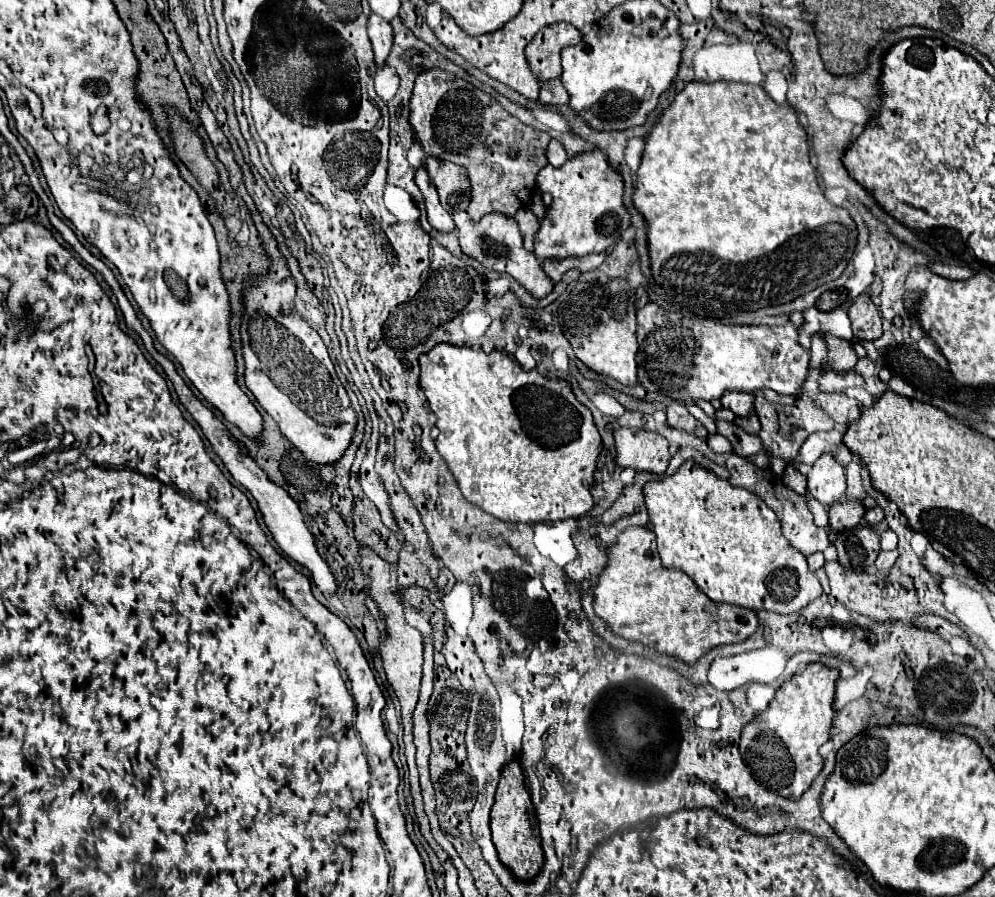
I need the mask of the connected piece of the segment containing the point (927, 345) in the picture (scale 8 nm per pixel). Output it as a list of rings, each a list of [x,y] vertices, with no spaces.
[[[924,336],[924,338],[918,342],[918,348],[922,350],[922,354],[924,354],[924,356],[932,358],[938,366],[942,366],[944,370],[948,370],[948,362],[946,362],[946,358],[942,356],[942,352],[938,350],[938,346],[934,344],[934,340],[930,340],[928,336]]]

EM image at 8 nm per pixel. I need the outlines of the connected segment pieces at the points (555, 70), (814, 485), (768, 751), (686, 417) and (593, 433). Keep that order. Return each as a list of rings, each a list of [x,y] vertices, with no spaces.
[[[558,22],[552,26],[542,28],[534,36],[534,40],[526,48],[526,58],[530,62],[532,72],[538,80],[546,82],[552,78],[560,78],[562,66],[560,66],[560,52],[562,48],[574,46],[582,40],[582,34],[578,28],[566,22]]]
[[[822,454],[816,460],[808,472],[808,492],[824,506],[838,502],[846,494],[846,474],[834,456]]]
[[[822,662],[808,664],[804,672],[794,674],[778,688],[766,712],[760,712],[742,728],[742,760],[750,768],[756,782],[766,790],[796,800],[806,792],[806,788],[810,788],[812,780],[824,768],[818,750],[830,738],[834,720],[834,684],[838,674],[840,672],[836,668],[828,668]]]
[[[672,402],[668,408],[668,424],[672,428],[678,428],[678,430],[686,430],[686,432],[694,432],[694,426],[698,420],[694,420],[694,416],[690,416],[690,412],[686,412],[686,406],[684,404],[678,404],[678,402]]]
[[[436,344],[430,352],[420,356],[420,386],[426,392],[426,398],[430,402],[432,412],[436,414],[436,426],[440,428],[440,436],[436,440],[436,448],[442,454],[442,458],[448,462],[454,478],[458,480],[458,486],[464,494],[466,500],[472,504],[478,504],[492,516],[504,520],[504,522],[524,522],[524,524],[534,524],[534,522],[554,522],[554,520],[566,520],[566,518],[582,518],[586,516],[592,506],[594,498],[590,488],[594,486],[594,472],[596,472],[596,460],[602,452],[602,438],[598,434],[598,428],[592,420],[590,410],[576,400],[570,384],[560,378],[548,378],[540,374],[538,370],[524,370],[514,356],[508,356],[506,352],[492,350],[490,354],[484,354],[480,348],[468,348],[468,346],[452,346],[452,344]]]

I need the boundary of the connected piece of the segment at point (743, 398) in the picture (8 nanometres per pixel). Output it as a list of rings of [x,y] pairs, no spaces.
[[[726,392],[722,396],[722,406],[732,410],[736,416],[750,416],[754,412],[754,394],[746,392]]]

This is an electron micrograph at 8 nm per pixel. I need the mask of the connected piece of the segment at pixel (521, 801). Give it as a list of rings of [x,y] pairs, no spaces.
[[[514,758],[502,766],[502,778],[498,782],[494,806],[492,806],[490,830],[492,830],[492,838],[494,838],[502,864],[506,864],[514,872],[516,878],[530,880],[540,872],[540,868],[544,864],[544,854],[542,854],[542,846],[540,846],[538,820],[536,820],[536,812],[534,812],[534,806],[530,800],[530,792],[524,784],[524,772],[522,772],[518,758]]]

